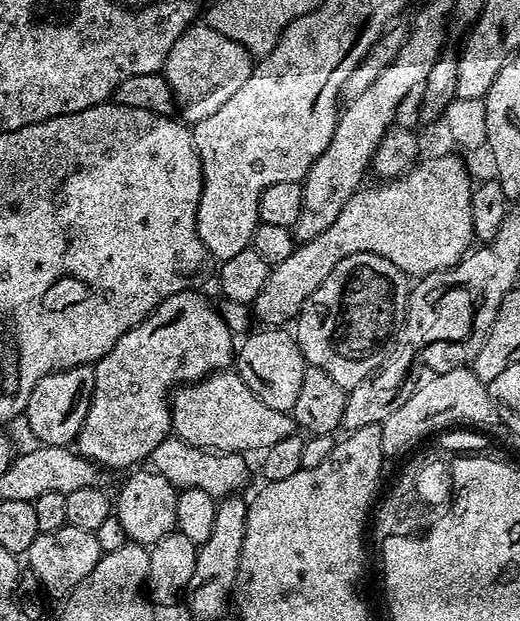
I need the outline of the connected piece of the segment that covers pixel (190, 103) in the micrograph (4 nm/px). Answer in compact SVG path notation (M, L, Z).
M197 21L171 47L163 74L177 97L180 118L186 124L196 125L216 113L247 82L254 66L254 56L239 41L225 37L204 21Z

